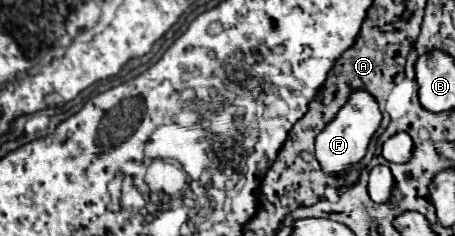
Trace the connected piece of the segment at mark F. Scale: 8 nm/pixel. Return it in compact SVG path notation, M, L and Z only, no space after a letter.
M354 90L348 96L348 102L336 112L336 118L332 118L332 122L328 122L328 126L316 136L316 158L322 170L328 174L338 174L346 166L356 164L366 154L368 142L372 134L378 130L380 120L382 114L376 98L372 98L368 90Z

